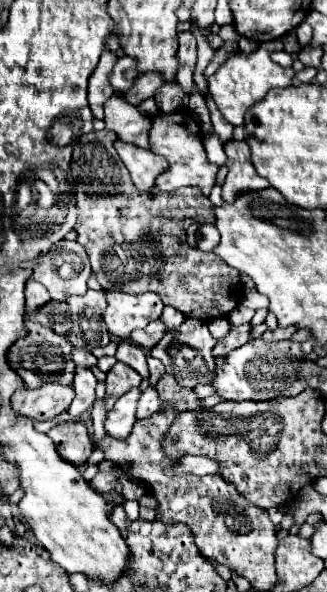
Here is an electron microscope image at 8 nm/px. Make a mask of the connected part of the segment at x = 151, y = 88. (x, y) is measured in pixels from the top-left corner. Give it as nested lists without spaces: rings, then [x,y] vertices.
[[[147,72],[147,74],[141,74],[141,76],[137,78],[135,86],[133,86],[129,92],[125,92],[125,98],[127,98],[129,102],[133,102],[135,106],[139,106],[143,100],[153,98],[161,86],[163,86],[161,74],[157,74],[157,72]]]

